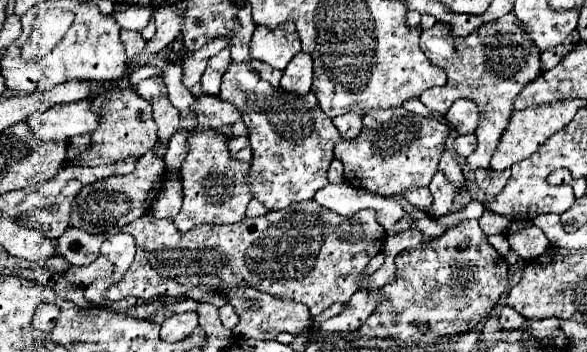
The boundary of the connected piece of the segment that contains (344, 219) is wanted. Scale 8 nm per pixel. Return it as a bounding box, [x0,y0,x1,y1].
[126,200,386,316]

